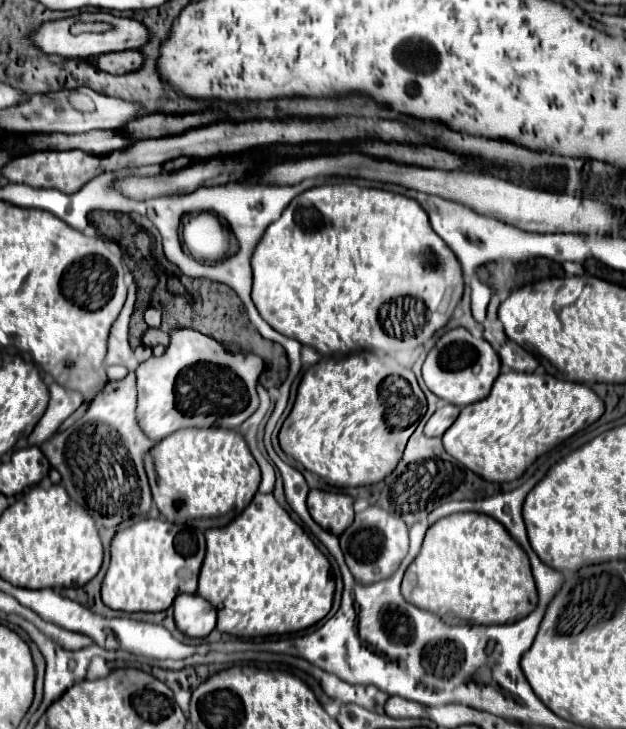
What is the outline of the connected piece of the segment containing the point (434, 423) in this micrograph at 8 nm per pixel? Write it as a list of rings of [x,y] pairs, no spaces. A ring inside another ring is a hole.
[[[445,404],[443,408],[439,408],[425,424],[425,436],[443,436],[445,430],[457,420],[459,412],[461,412],[461,408],[453,406],[453,404]]]

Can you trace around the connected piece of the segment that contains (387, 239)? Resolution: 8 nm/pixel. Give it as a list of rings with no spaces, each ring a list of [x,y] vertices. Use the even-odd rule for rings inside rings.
[[[327,184],[299,194],[259,240],[251,268],[251,298],[261,318],[277,332],[315,348],[319,354],[385,346],[377,310],[399,296],[413,296],[425,302],[425,334],[431,336],[447,324],[463,294],[459,260],[433,232],[425,210],[407,196],[357,184]]]

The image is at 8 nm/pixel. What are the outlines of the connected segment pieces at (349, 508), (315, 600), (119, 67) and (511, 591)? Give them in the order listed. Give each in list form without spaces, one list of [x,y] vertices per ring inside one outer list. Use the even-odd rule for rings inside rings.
[[[311,490],[307,498],[309,514],[331,534],[341,534],[353,522],[353,498],[339,492]]]
[[[257,492],[241,516],[223,528],[209,528],[205,538],[207,554],[199,574],[197,594],[217,608],[217,628],[221,632],[239,638],[289,634],[305,630],[329,614],[335,592],[335,584],[329,572],[331,564],[305,534],[305,530],[281,508],[273,494]]]
[[[129,50],[129,52],[115,52],[115,54],[95,56],[95,58],[89,58],[89,60],[95,62],[105,72],[127,74],[127,72],[135,72],[137,68],[143,66],[145,54],[141,50]]]
[[[477,512],[451,514],[427,530],[419,556],[405,572],[401,592],[405,600],[437,614],[447,624],[511,624],[525,618],[537,606],[537,588],[527,554],[501,522]]]

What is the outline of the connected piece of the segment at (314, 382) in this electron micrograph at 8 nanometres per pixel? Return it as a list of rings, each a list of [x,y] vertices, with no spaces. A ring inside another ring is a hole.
[[[373,352],[353,354],[347,356],[347,360],[335,360],[335,358],[319,360],[303,374],[295,406],[279,432],[279,444],[283,452],[295,458],[297,462],[301,462],[309,472],[321,476],[331,486],[347,488],[347,486],[367,486],[381,482],[381,478],[391,474],[397,462],[401,460],[405,444],[413,434],[411,424],[421,418],[421,404],[415,398],[409,382],[401,376],[389,376],[389,378],[387,376],[389,376],[389,362],[385,362],[385,356],[377,356]],[[379,384],[381,384],[381,400],[385,400],[385,420],[383,420],[383,404],[379,400]]]

